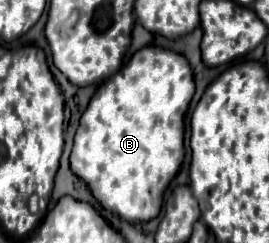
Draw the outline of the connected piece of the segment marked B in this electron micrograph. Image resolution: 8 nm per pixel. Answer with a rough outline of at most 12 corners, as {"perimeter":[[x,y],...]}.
{"perimeter":[[138,50],[70,164],[106,210],[160,214],[184,162],[188,58]]}

